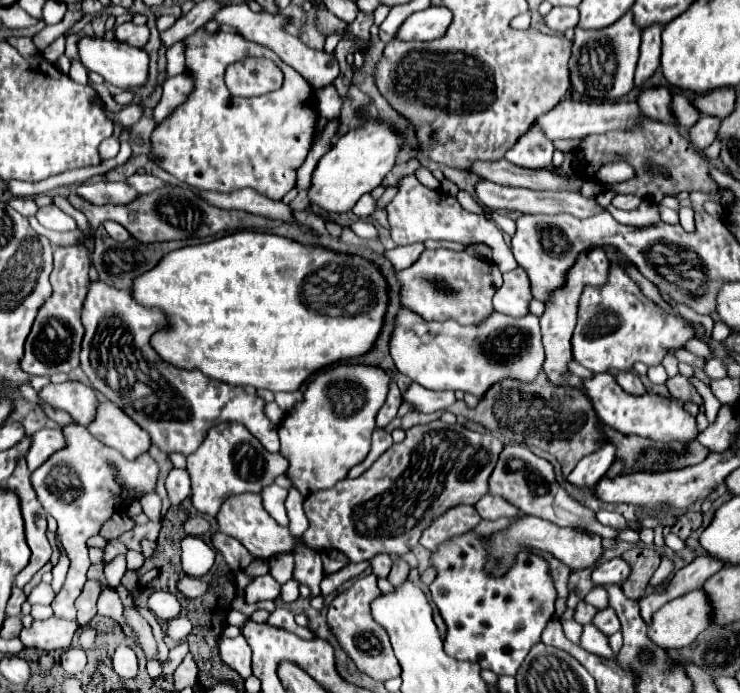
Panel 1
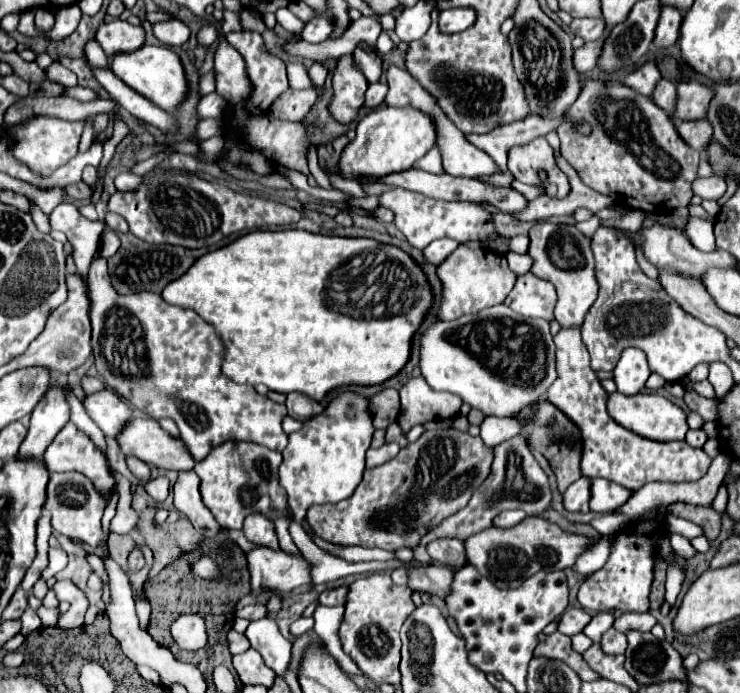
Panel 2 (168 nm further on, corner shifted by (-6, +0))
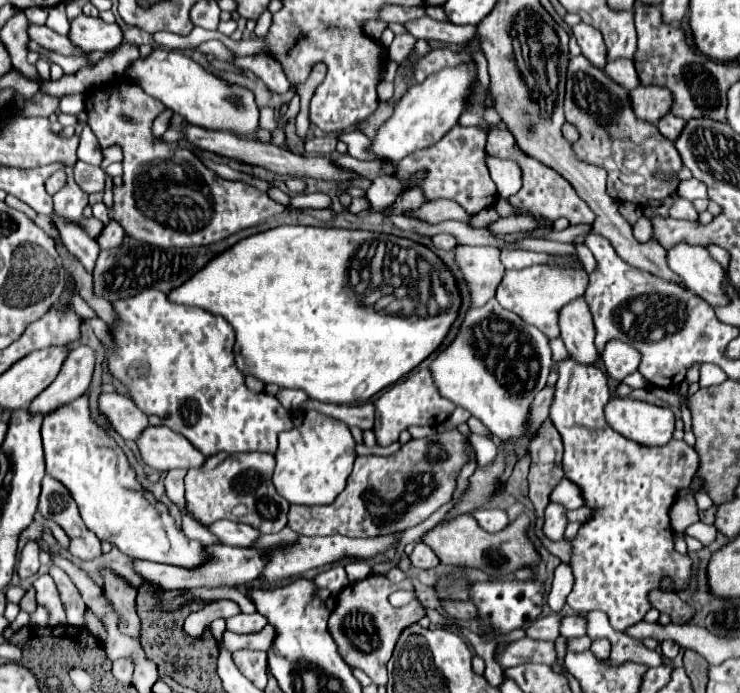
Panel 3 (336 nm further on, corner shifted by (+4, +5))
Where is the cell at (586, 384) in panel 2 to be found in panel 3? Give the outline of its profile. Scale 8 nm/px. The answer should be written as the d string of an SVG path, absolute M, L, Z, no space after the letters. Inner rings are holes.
M564 359L564 361L558 361L558 363L556 363L556 371L558 371L558 381L556 381L556 389L554 389L554 401L552 401L552 405L550 405L550 421L554 423L554 427L558 429L558 433L560 433L562 439L564 439L564 473L566 473L566 477L568 477L570 481L578 483L578 487L582 489L582 495L584 495L584 499L586 499L586 505L598 509L598 511L592 515L592 519L588 519L588 521L580 527L580 531L578 531L578 535L576 535L576 539L574 539L574 555L572 555L572 559L570 559L570 565L572 565L572 569L574 569L576 583L574 583L572 593L568 595L568 605L570 605L576 613L590 613L590 611L594 611L594 609L604 611L604 613L608 615L608 619L610 619L610 625L612 625L614 629L618 629L618 631L624 631L626 627L630 627L630 625L638 623L640 619L644 619L644 615L646 615L648 609L650 609L650 603L648 603L646 595L648 595L650 589L658 587L658 583L660 583L660 579L662 579L664 575L668 575L668 577L674 581L674 587L676 587L676 589L682 589L682 587L688 583L688 579L690 579L692 561L690 561L688 557L684 557L684 555L680 555L680 553L674 551L674 543L672 543L674 531L672 531L672 527L670 527L668 511L670 511L670 507L672 507L672 503L674 503L674 495L676 495L682 487L688 487L688 485L690 485L694 473L698 471L700 459L698 459L698 453L696 453L692 447L688 447L684 441L672 439L672 441L668 441L664 447L644 447L644 445L634 443L634 441L622 437L620 433L612 431L612 427L606 423L604 413L602 413L602 407L606 405L606 401L610 401L608 379L606 379L606 375L604 375L596 365L582 365L582 363L576 363L574 359Z

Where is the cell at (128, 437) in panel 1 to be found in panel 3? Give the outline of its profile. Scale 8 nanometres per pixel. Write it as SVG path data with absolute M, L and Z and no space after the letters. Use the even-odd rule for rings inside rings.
M148 425L136 439L136 445L142 461L156 471L200 467L206 459L188 439L166 429L164 425Z

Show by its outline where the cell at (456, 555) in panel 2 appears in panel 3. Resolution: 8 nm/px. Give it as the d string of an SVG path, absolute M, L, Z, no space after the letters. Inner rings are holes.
M422 541L416 543L416 547L414 547L412 555L410 555L410 561L412 561L412 565L416 565L420 569L430 569L430 567L436 567L440 563L438 555Z

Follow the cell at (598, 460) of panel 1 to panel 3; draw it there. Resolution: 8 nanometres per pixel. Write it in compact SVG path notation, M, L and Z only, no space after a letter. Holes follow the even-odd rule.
M550 503L546 507L546 523L544 523L544 535L552 541L562 539L566 525L568 525L568 517L566 517L566 507L562 507L560 503Z

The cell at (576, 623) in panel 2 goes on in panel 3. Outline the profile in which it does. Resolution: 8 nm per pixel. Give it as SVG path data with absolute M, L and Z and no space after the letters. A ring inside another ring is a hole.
M552 613L546 617L538 617L528 629L526 635L532 639L544 639L544 641L556 641L560 637L560 623L562 615Z

